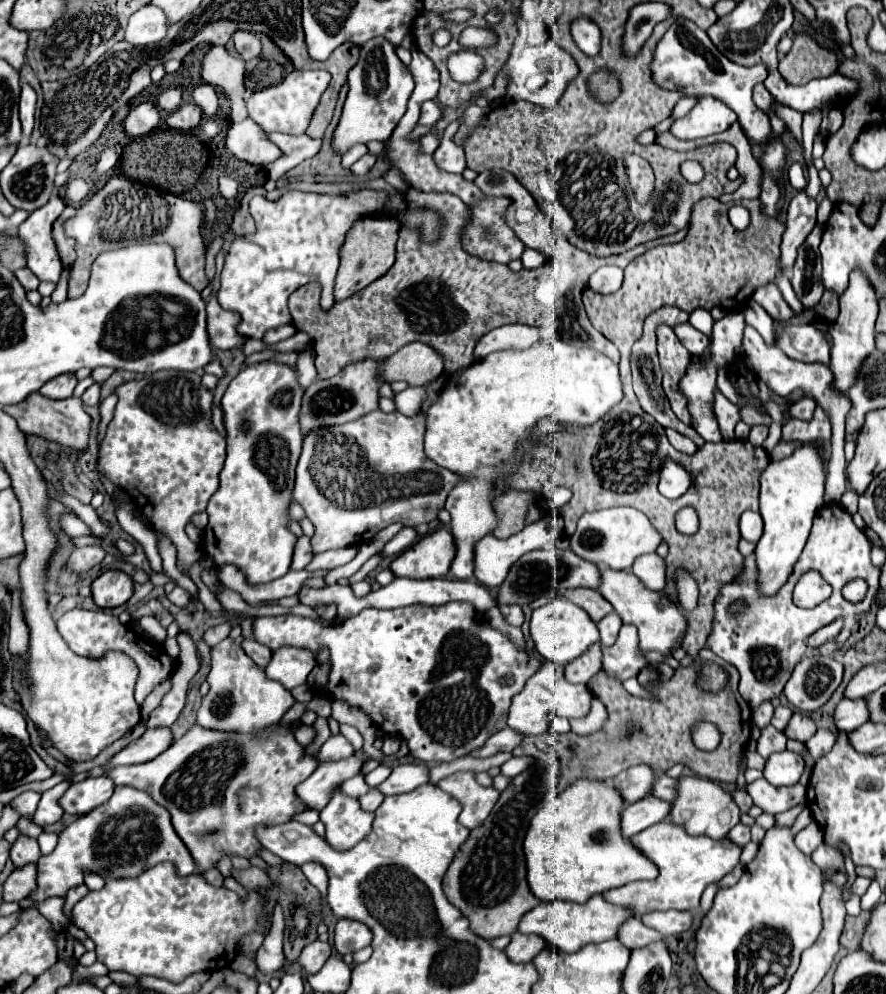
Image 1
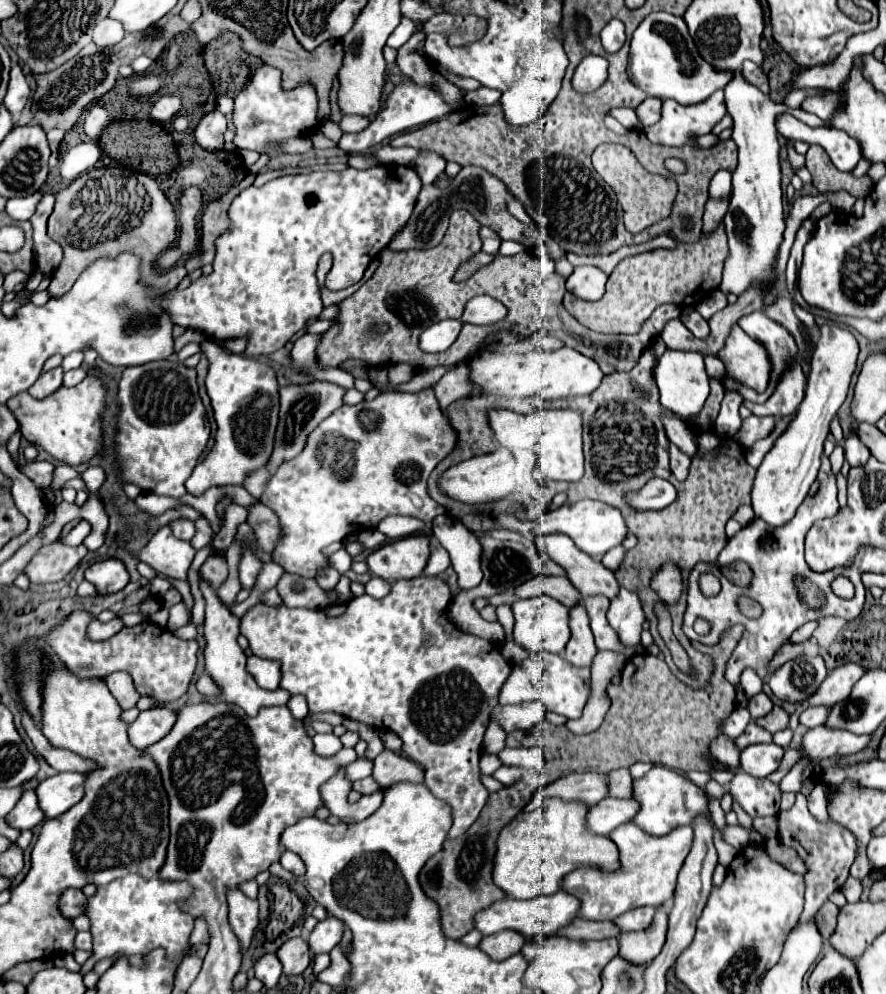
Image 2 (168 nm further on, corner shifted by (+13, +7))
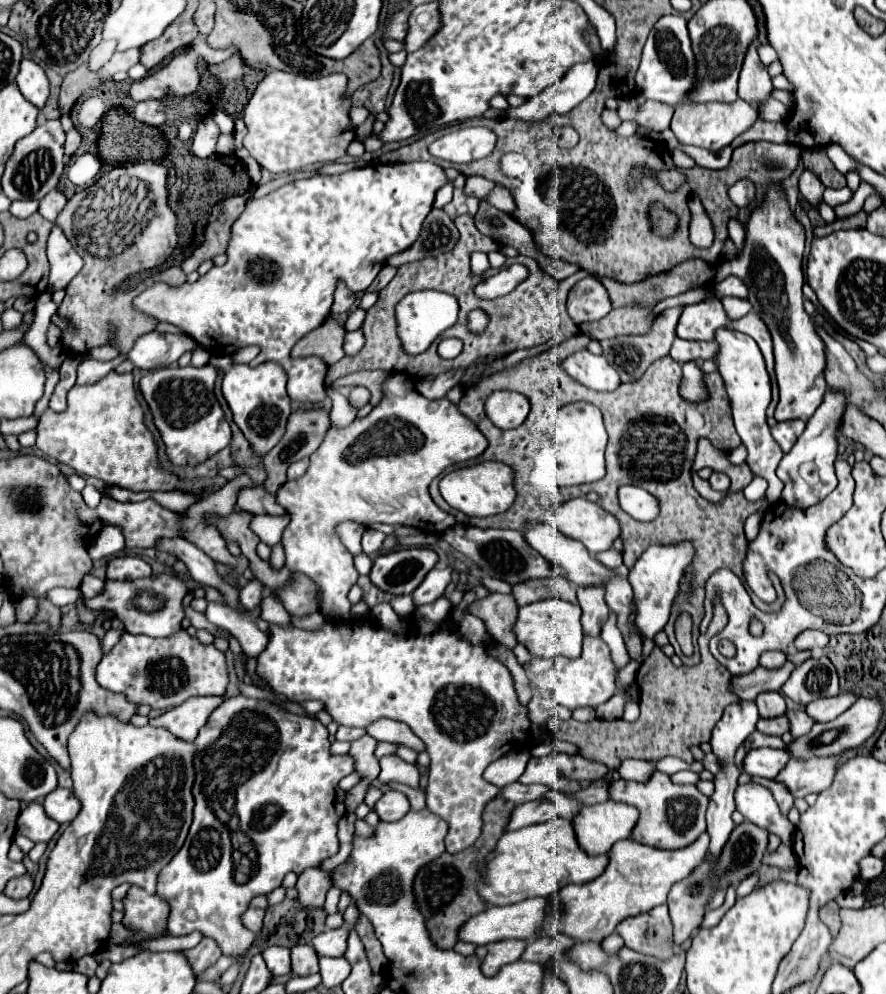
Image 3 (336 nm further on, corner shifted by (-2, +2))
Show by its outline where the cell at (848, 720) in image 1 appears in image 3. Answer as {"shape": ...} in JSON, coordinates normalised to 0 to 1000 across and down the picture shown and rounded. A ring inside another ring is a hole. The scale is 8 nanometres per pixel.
{"shape":[[[889,713],[887,721],[892,725],[892,739],[894,741],[910,739],[916,733],[916,729],[919,729],[919,725],[907,715],[894,715],[894,713]]]}

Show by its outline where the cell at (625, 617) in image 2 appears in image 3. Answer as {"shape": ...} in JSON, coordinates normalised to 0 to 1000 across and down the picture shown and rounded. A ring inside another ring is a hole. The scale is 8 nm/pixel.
{"shape":[[[770,544],[763,548],[734,548],[725,556],[725,560],[718,564],[718,568],[711,572],[709,582],[716,591],[716,603],[718,603],[718,611],[720,611],[718,629],[722,631],[727,641],[738,643],[738,639],[743,635],[747,635],[749,629],[754,627],[756,611],[758,611],[761,599],[765,595],[767,580],[770,580],[774,568],[779,568],[781,560],[783,560],[781,544]]]}

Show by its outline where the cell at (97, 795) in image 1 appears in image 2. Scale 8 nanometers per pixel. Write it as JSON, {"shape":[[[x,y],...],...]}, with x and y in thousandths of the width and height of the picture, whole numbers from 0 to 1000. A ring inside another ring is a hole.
{"shape":[[[67,777],[42,791],[44,811],[53,823],[62,823],[85,811],[96,797],[96,779]]]}

